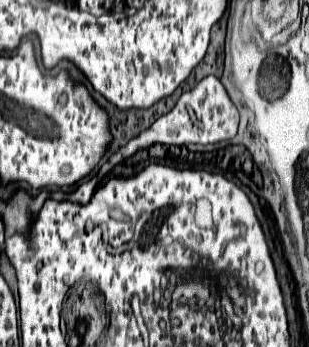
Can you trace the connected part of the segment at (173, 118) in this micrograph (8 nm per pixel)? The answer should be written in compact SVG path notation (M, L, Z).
M213 75L201 79L191 91L183 93L177 101L177 105L163 117L159 117L147 131L143 131L139 137L131 139L123 149L119 149L115 155L109 157L107 163L103 163L103 167L99 169L99 173L87 181L83 181L77 191L71 191L71 193L51 193L53 199L57 201L73 201L73 203L89 203L95 189L99 187L99 183L103 181L103 177L115 167L119 165L119 161L125 161L129 157L133 157L137 151L141 149L149 149L151 145L155 143L161 143L161 145L175 145L175 147L181 147L181 145L189 145L189 143L201 143L201 145L209 145L209 143L219 143L219 141L227 141L227 139L233 139L235 133L237 133L237 123L239 123L239 113L235 109L235 105L231 103L225 87L221 85L221 81Z

